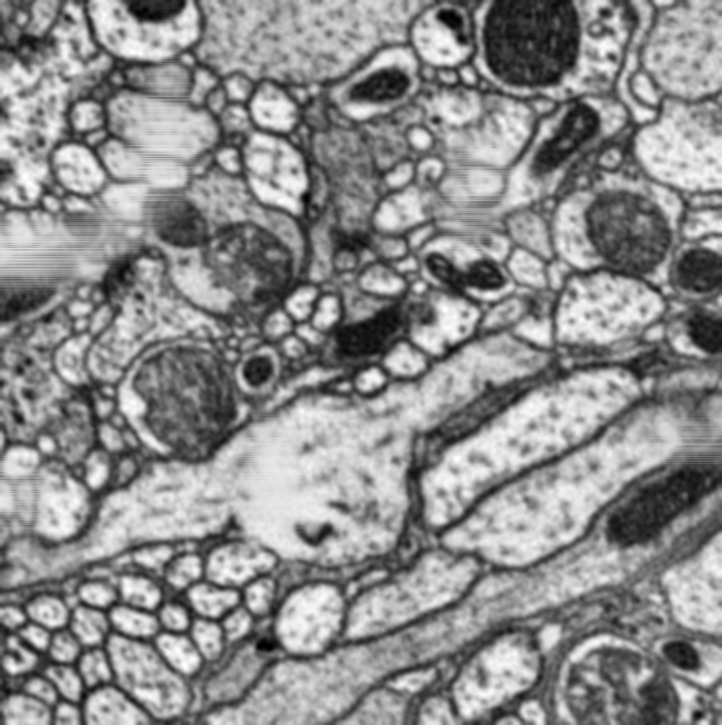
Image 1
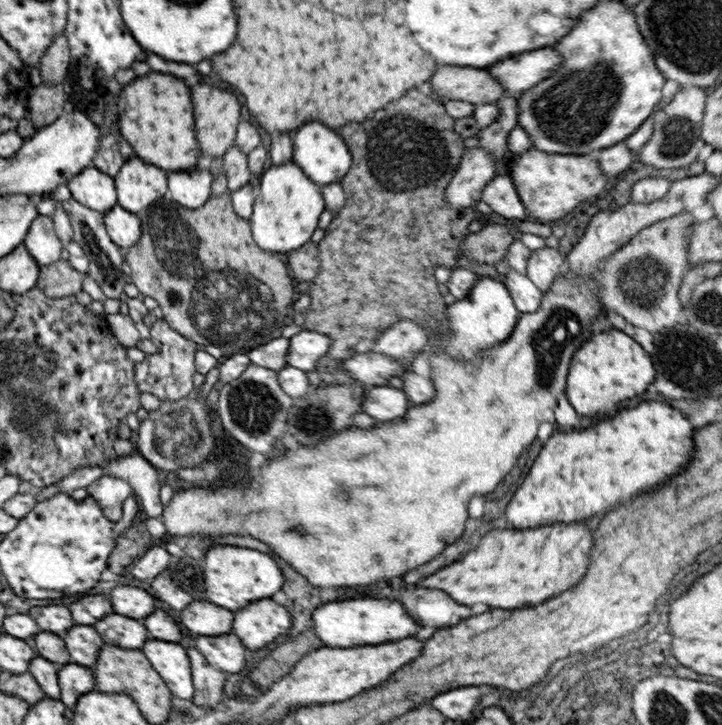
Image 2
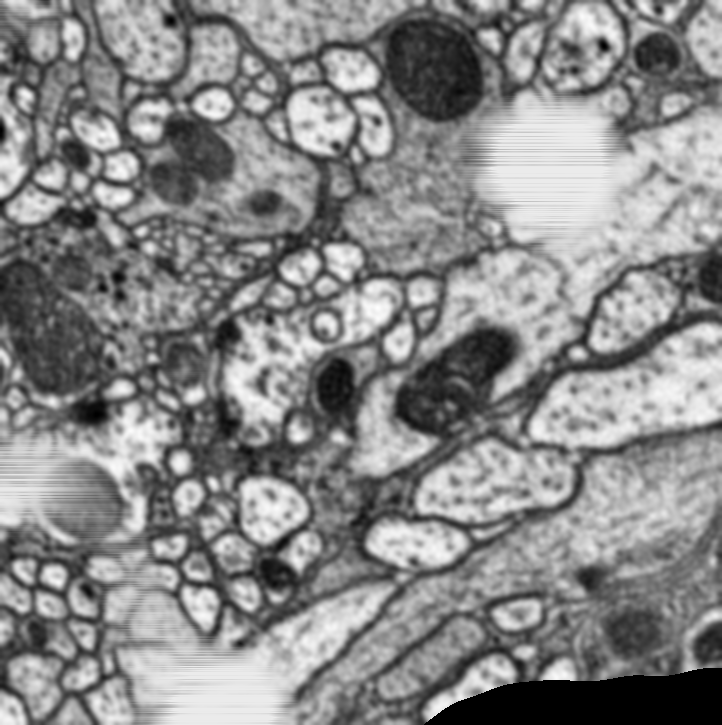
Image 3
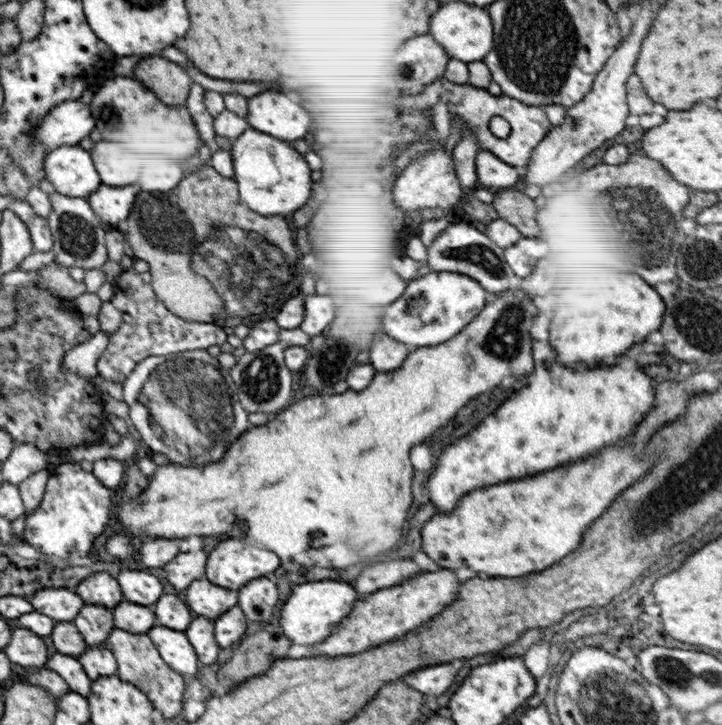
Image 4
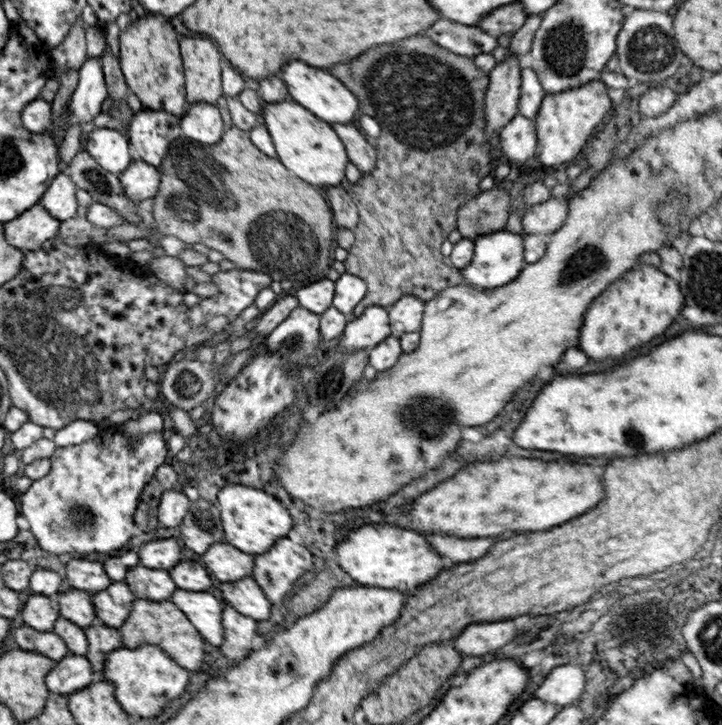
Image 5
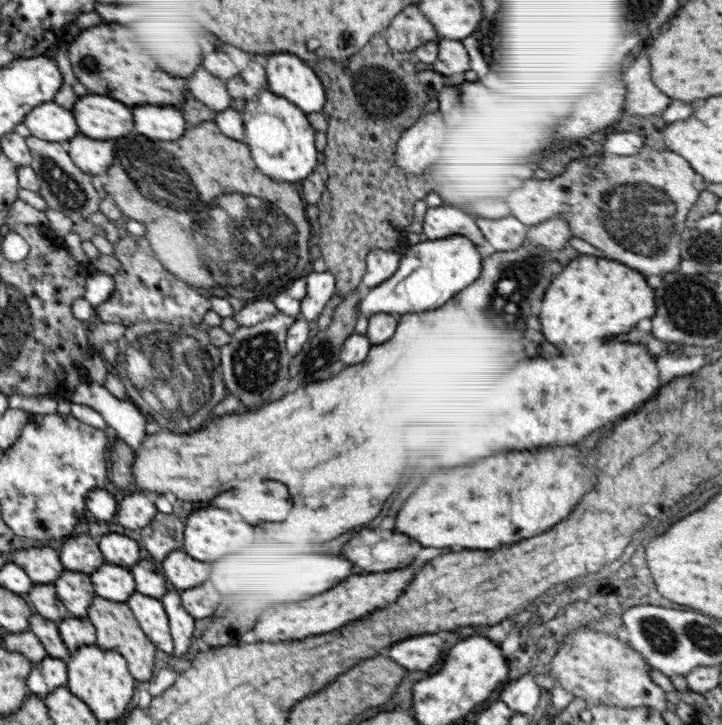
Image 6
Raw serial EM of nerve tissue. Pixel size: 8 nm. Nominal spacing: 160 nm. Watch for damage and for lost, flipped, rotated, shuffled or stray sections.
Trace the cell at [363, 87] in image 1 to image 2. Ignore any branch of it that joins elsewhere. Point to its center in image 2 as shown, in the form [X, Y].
[453, 83]

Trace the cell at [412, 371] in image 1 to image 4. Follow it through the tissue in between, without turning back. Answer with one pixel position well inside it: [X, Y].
[386, 354]

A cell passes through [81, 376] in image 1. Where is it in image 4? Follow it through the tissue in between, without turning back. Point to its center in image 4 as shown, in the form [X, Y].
[82, 360]

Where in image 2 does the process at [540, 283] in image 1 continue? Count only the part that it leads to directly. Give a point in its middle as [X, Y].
[526, 295]

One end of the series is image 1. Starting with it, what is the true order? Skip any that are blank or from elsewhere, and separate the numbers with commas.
1, 4, 6, 2, 5, 3

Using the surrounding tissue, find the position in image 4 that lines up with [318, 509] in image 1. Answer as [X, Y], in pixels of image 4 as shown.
[319, 511]

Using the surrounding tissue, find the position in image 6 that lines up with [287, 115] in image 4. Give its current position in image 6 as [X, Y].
[296, 80]

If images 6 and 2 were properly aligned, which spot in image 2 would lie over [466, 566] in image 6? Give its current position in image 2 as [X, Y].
[492, 627]

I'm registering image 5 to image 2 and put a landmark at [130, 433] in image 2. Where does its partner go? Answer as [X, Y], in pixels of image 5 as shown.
[154, 374]

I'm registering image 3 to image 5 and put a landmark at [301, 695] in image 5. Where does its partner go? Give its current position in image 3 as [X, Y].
[295, 684]

